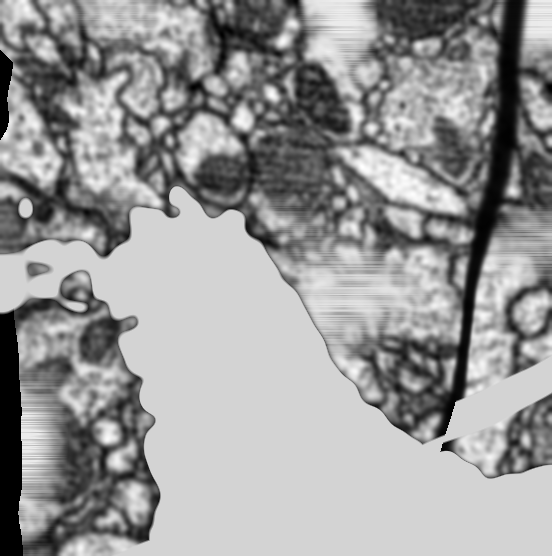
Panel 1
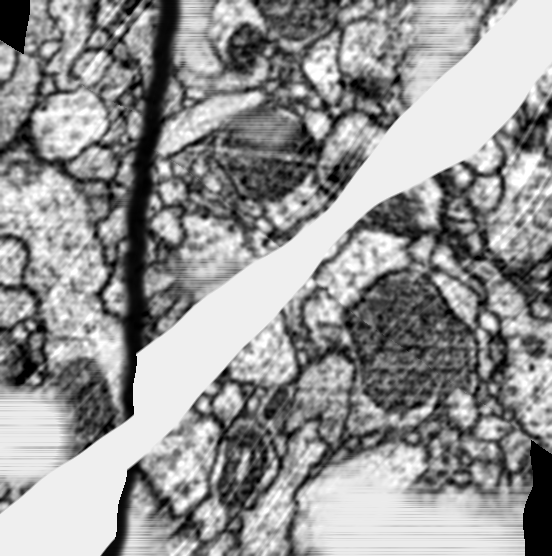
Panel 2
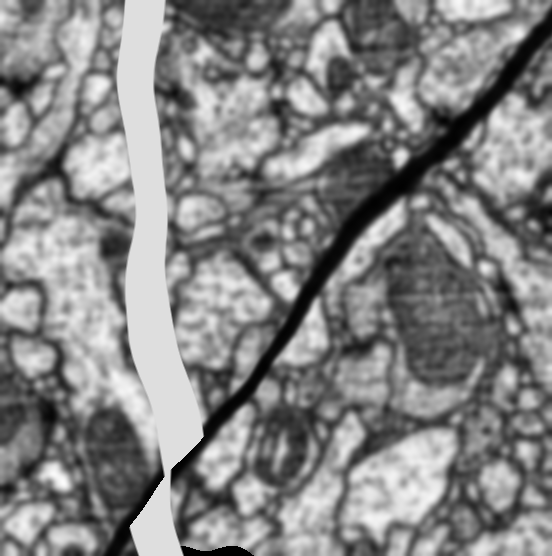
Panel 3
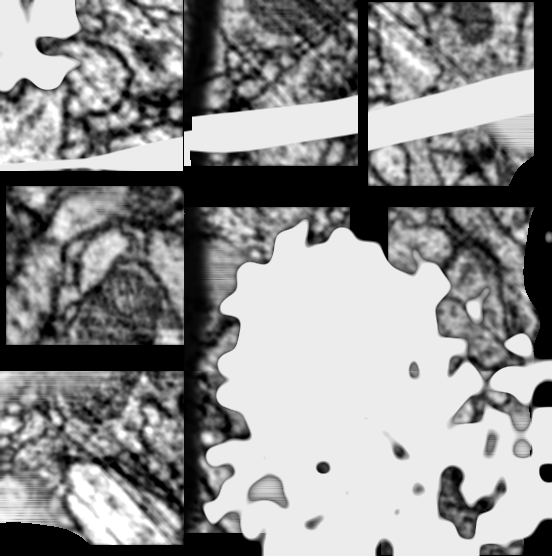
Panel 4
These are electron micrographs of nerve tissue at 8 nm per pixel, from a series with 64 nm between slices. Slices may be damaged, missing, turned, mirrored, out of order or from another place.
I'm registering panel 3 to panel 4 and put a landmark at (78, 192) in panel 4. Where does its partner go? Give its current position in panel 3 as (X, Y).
(465, 184)

